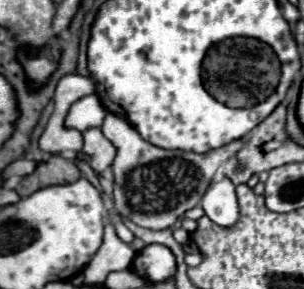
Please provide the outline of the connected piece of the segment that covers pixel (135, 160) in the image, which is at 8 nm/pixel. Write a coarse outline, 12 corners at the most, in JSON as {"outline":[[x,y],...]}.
{"outline":[[115,114],[113,210],[151,230],[195,208],[245,146],[205,154],[145,142]]}

